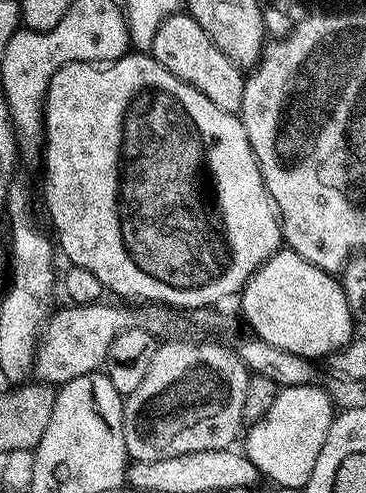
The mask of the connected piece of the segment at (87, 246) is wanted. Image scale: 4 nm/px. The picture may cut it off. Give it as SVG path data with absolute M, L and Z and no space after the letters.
M129 53L113 63L71 63L62 65L48 86L48 98L44 105L44 141L42 160L48 170L44 179L44 199L48 202L48 219L56 230L55 242L64 250L67 261L73 267L90 269L98 281L102 281L105 292L121 295L121 300L153 299L156 305L169 308L208 309L219 299L239 296L246 281L272 254L281 250L280 221L272 198L264 184L258 161L252 152L250 137L246 137L244 123L239 114L231 115L226 109L218 109L210 97L198 93L194 85L186 85L174 77L148 53Z

